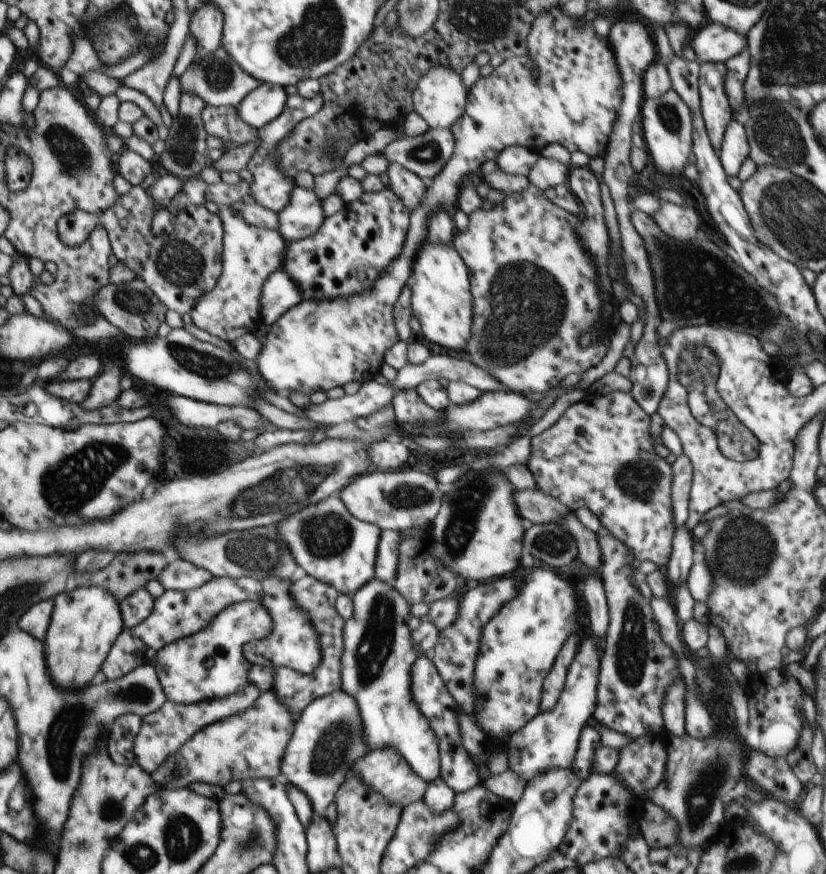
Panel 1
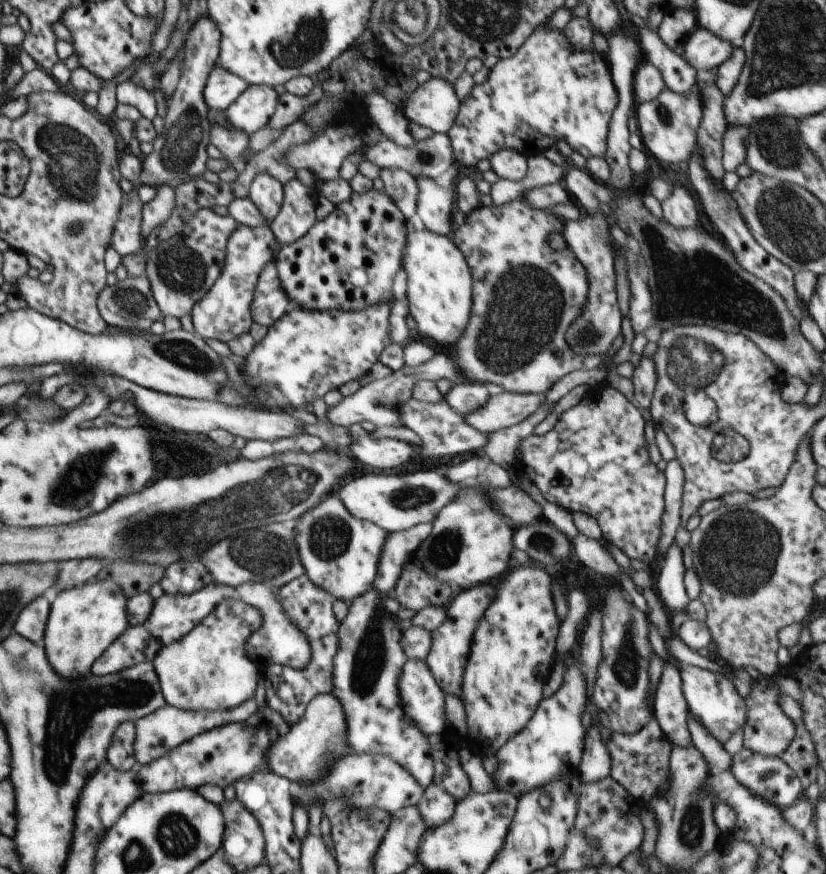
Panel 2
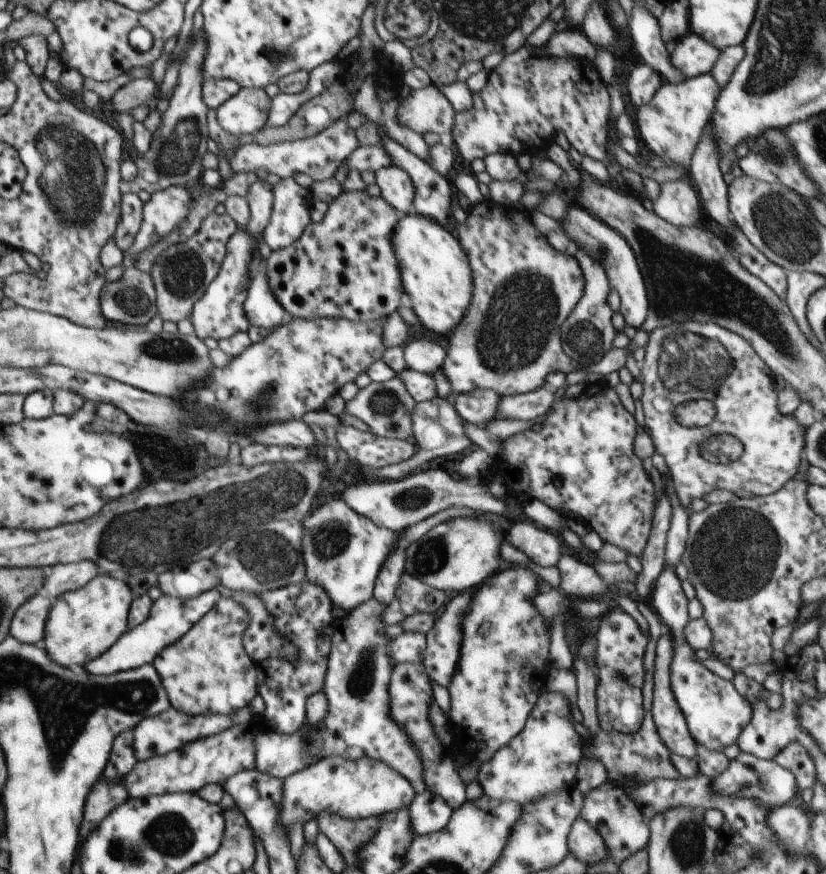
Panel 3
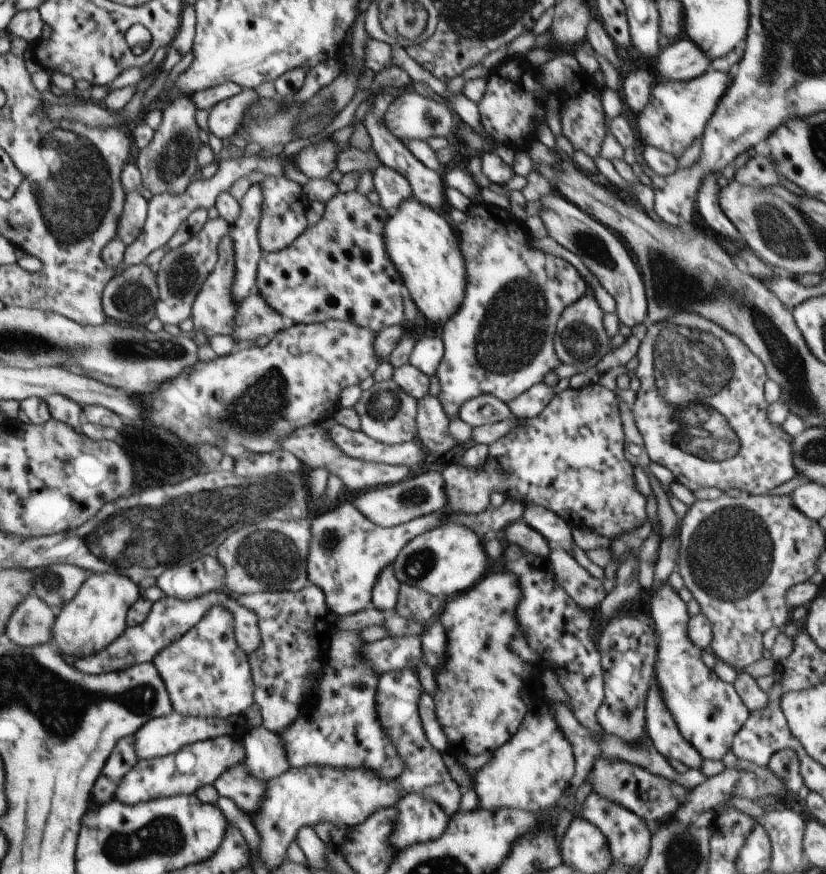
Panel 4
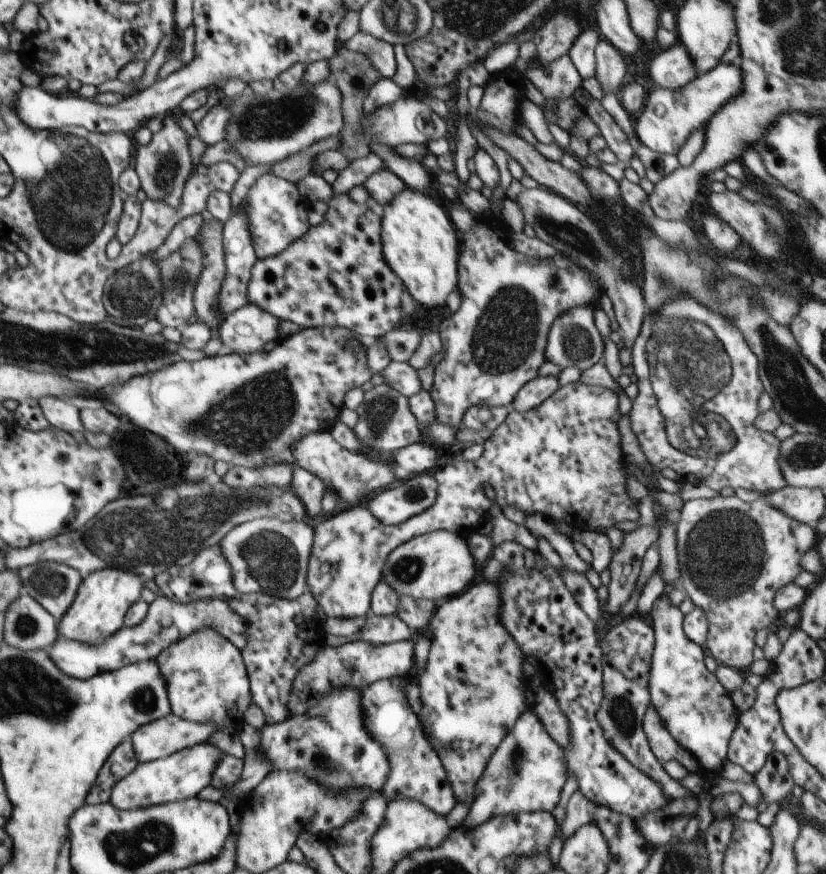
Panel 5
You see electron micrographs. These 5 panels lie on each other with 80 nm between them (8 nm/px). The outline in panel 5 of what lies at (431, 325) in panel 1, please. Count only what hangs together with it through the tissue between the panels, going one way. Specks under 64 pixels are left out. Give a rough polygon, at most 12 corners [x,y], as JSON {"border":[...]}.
{"border":[[426,194],[384,207],[383,253],[420,306],[458,291],[460,236]]}

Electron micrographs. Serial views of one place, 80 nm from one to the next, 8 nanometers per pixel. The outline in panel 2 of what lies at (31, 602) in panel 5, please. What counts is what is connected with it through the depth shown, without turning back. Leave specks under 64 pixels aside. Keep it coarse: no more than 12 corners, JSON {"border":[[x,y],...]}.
{"border":[[34,599],[18,615],[16,632],[44,645],[52,604]]}

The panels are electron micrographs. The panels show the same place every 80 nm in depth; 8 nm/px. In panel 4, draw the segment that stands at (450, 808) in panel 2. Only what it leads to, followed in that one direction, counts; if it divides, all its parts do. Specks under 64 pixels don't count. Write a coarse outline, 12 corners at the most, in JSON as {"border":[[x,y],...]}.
{"border":[[427,796],[398,802],[390,837],[400,852],[420,840],[436,840],[448,824]]}

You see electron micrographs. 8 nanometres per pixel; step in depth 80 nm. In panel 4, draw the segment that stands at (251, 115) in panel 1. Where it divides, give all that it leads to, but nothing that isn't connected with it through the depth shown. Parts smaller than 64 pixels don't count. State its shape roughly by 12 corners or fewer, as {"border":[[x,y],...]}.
{"border":[[250,89],[215,104],[210,132],[236,135],[260,96]]}

